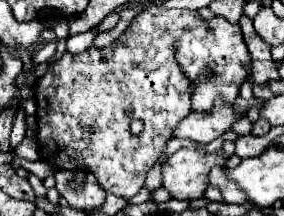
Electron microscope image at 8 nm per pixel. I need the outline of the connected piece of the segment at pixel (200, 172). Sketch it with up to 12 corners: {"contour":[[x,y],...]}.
{"contour":[[181,148],[163,164],[177,200],[203,198],[225,152]]}

